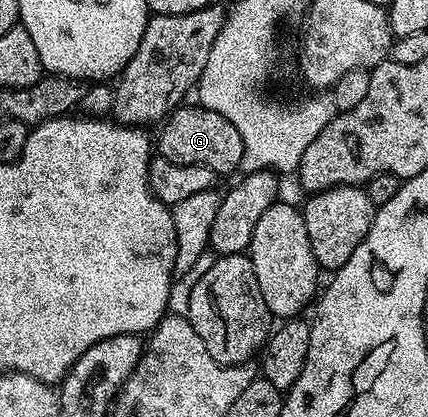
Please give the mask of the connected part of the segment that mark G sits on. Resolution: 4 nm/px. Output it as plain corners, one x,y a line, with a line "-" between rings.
182,105
170,110
163,126
161,136
155,139
155,147
160,158
175,161
175,165
199,165
217,172
218,176
229,175
237,166
245,163
245,146
239,129
219,113
200,105

